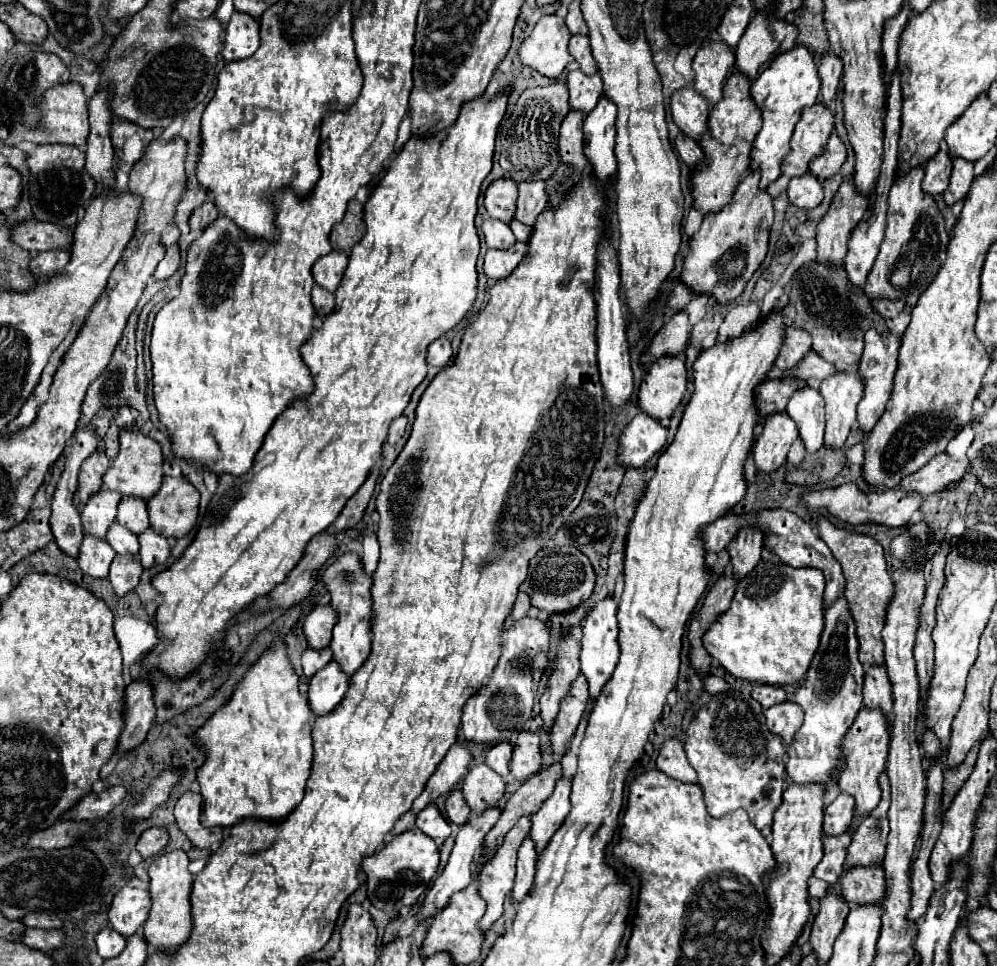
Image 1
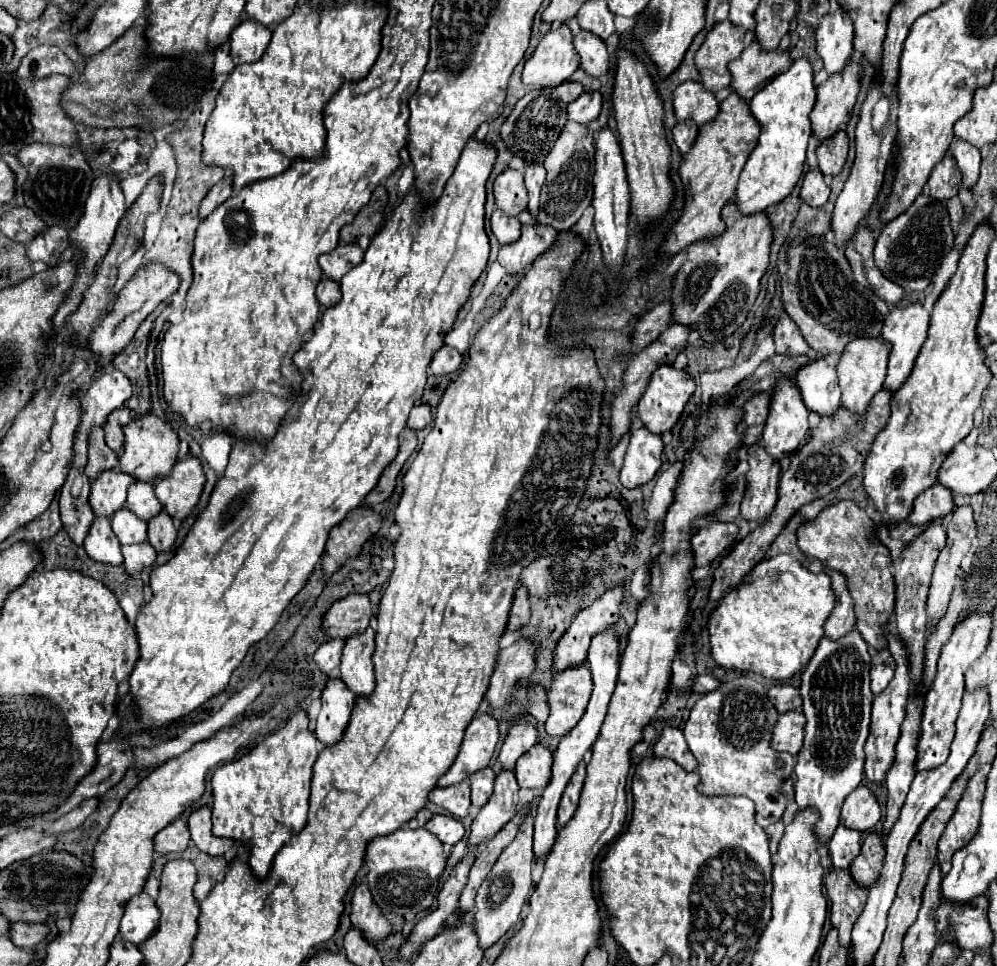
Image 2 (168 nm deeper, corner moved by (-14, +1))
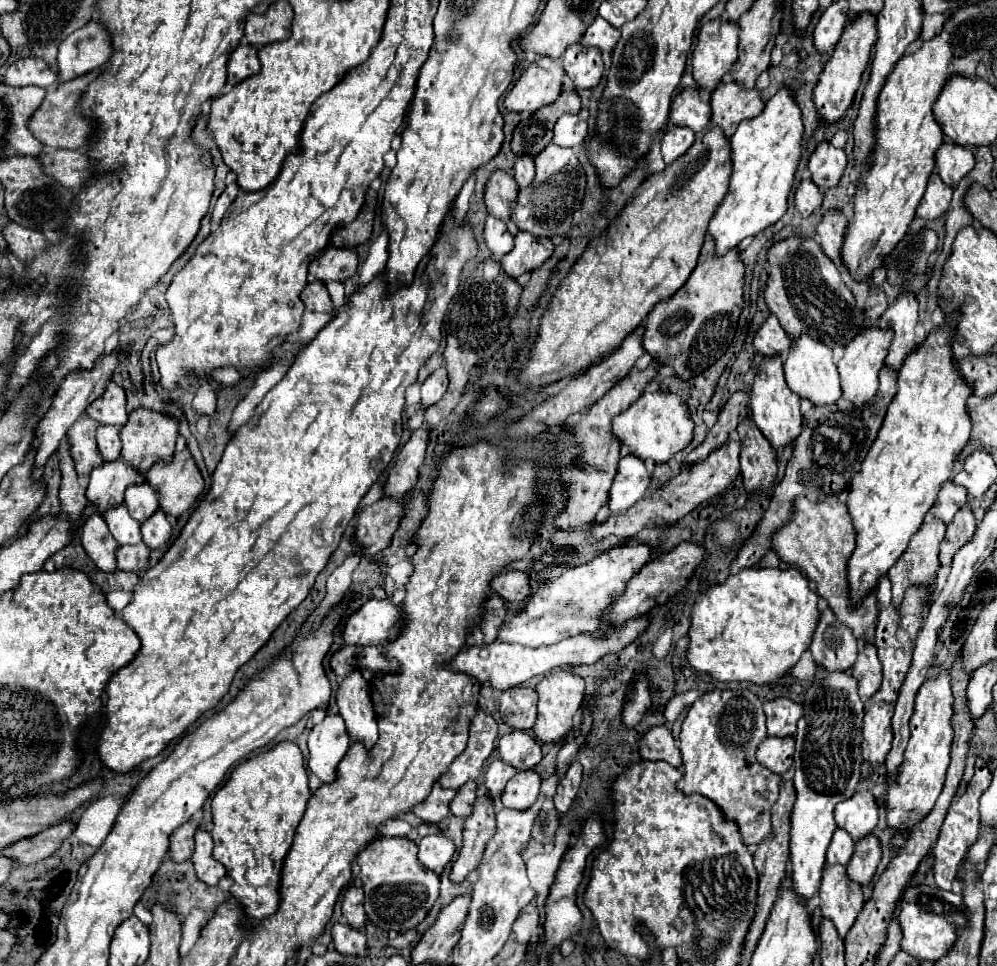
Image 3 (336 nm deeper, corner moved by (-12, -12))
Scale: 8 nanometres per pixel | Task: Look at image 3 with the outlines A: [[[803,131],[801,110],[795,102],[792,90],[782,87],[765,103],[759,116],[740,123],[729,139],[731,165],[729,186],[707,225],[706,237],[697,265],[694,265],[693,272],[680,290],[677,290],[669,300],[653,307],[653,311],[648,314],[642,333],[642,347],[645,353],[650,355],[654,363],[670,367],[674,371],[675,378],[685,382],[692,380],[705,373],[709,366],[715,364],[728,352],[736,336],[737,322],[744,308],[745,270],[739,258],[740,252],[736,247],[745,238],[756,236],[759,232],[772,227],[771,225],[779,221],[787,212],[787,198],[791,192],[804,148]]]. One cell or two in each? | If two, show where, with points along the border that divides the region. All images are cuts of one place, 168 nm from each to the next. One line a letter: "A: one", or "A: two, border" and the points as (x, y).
A: two, border (706, 237), (709, 236), (713, 240), (713, 255), (715, 257), (735, 249)

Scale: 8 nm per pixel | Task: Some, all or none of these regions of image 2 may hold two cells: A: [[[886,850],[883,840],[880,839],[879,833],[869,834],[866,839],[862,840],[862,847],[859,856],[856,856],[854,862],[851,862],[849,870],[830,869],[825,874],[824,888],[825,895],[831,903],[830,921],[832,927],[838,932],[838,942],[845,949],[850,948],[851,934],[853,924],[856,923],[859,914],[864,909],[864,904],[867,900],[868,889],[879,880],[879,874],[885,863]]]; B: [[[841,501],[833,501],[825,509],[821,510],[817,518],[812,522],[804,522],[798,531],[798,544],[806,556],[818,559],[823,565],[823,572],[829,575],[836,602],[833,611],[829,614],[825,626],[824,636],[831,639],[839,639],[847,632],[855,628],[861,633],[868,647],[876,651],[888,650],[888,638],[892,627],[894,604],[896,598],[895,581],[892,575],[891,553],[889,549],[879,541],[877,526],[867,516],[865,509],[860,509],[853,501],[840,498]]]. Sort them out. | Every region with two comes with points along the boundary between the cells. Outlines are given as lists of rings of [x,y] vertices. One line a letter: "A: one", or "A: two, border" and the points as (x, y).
A: two, border (849, 869), (850, 877), (859, 886), (867, 889)
B: two, border (824, 567), (835, 568), (846, 578), (847, 587), (853, 602), (855, 626)

